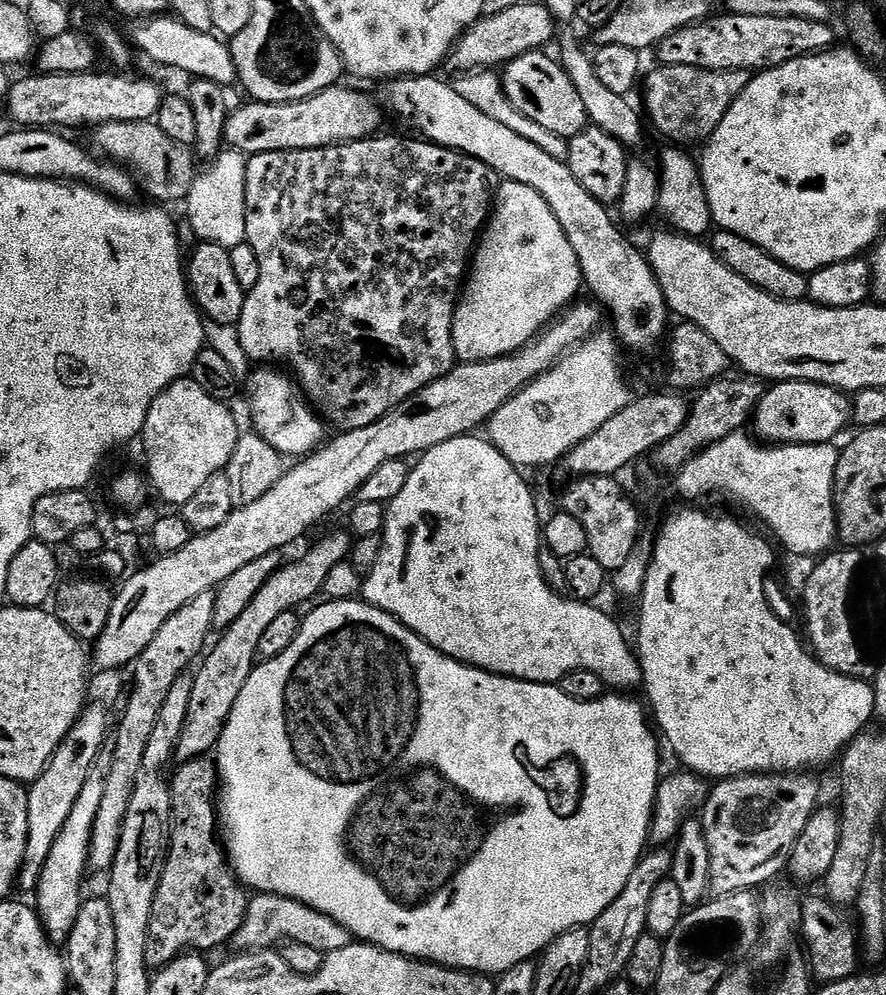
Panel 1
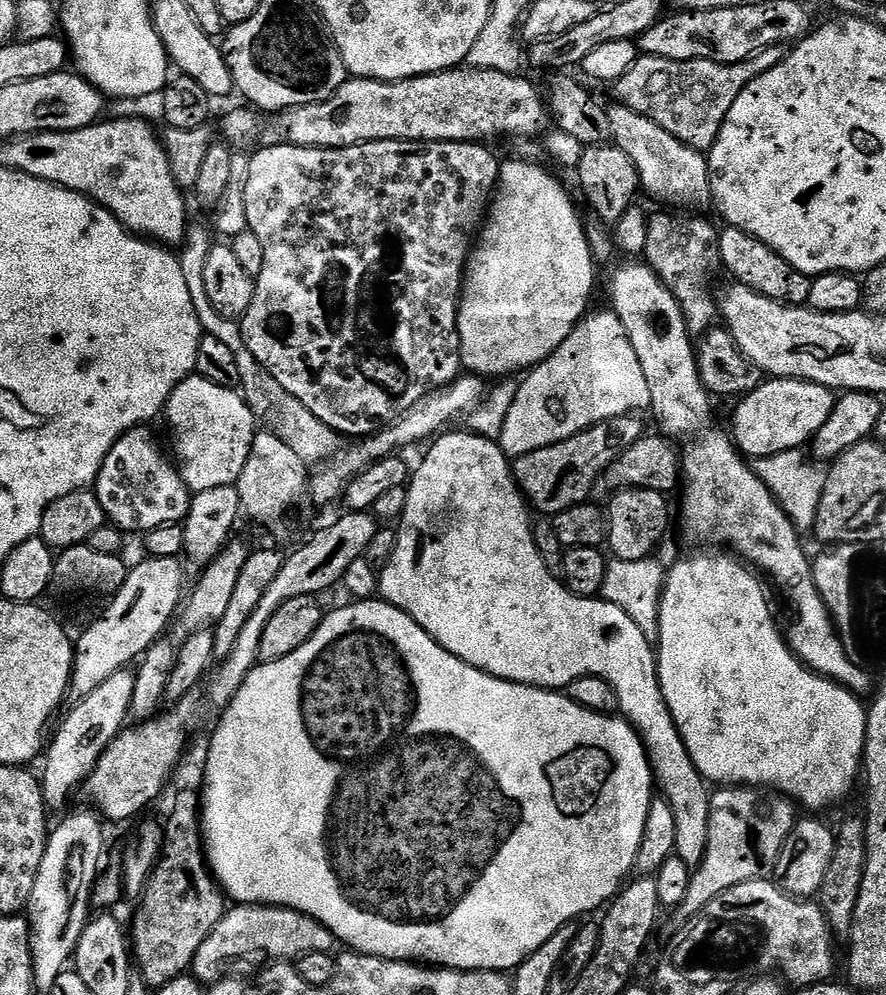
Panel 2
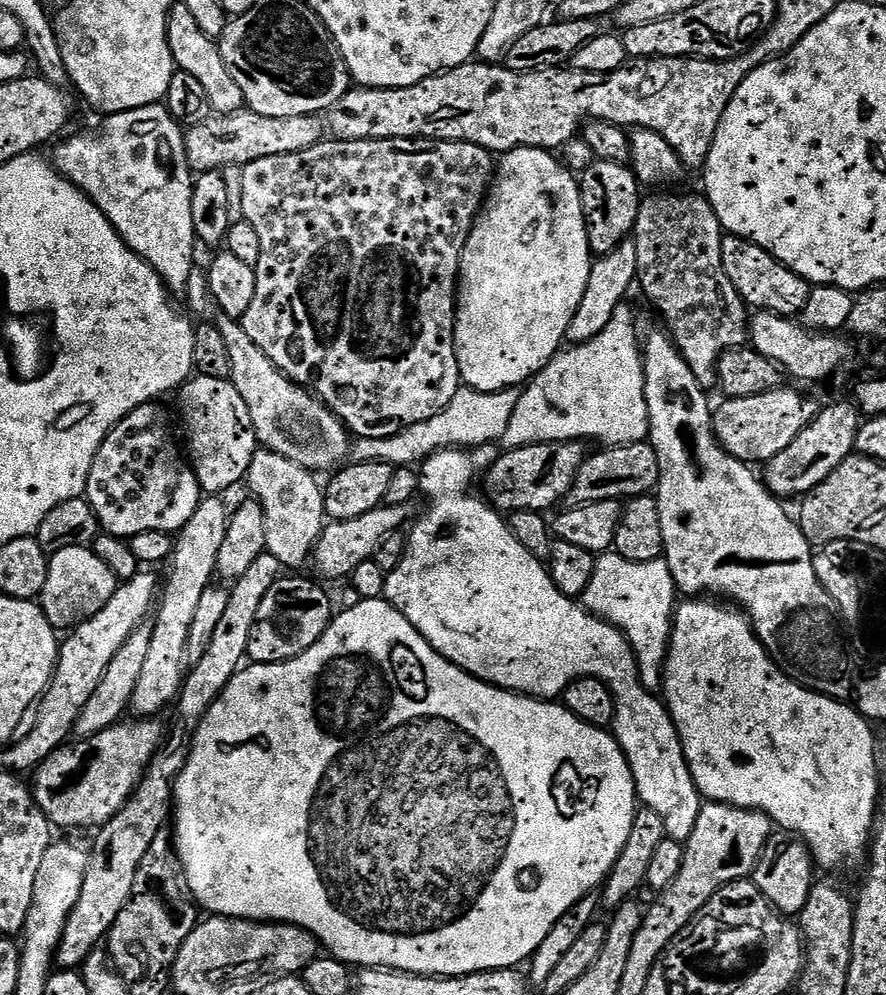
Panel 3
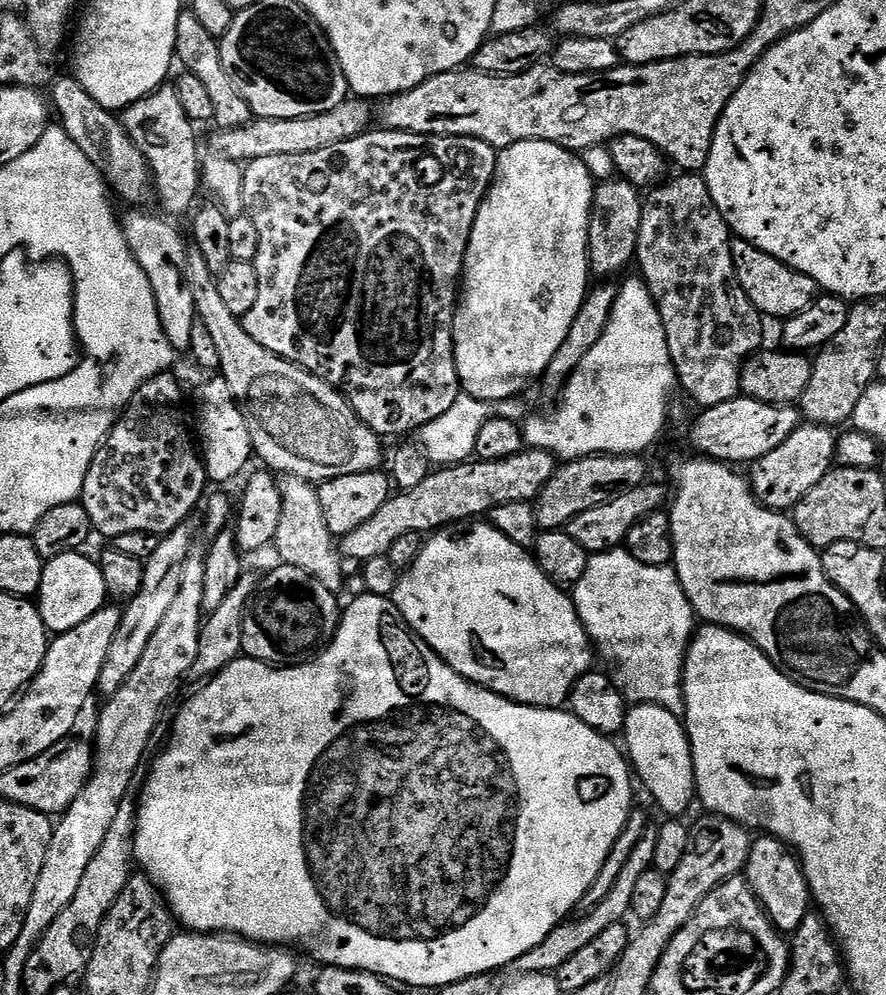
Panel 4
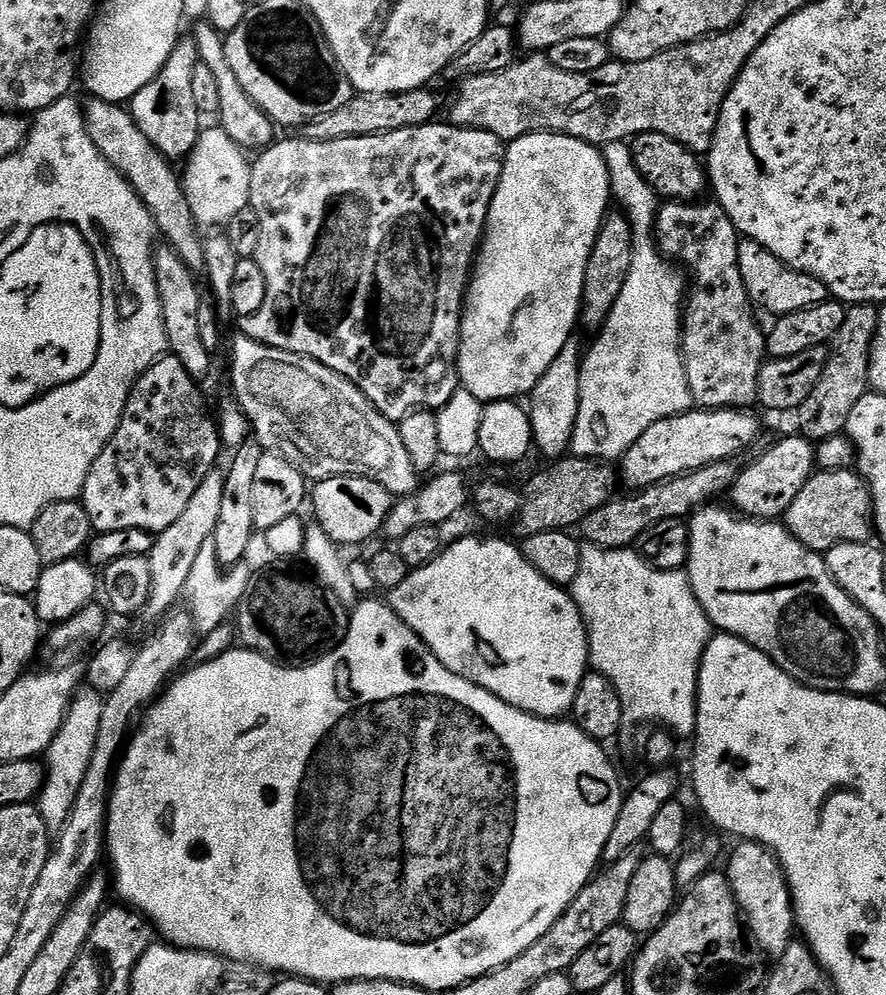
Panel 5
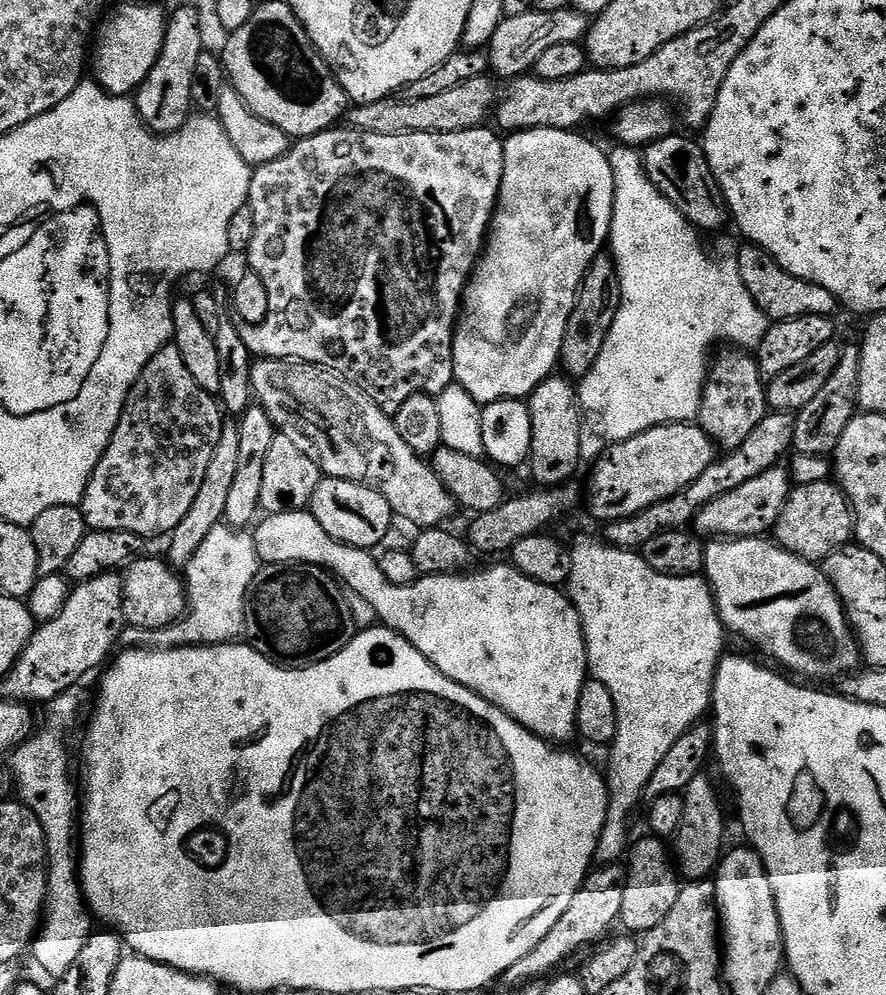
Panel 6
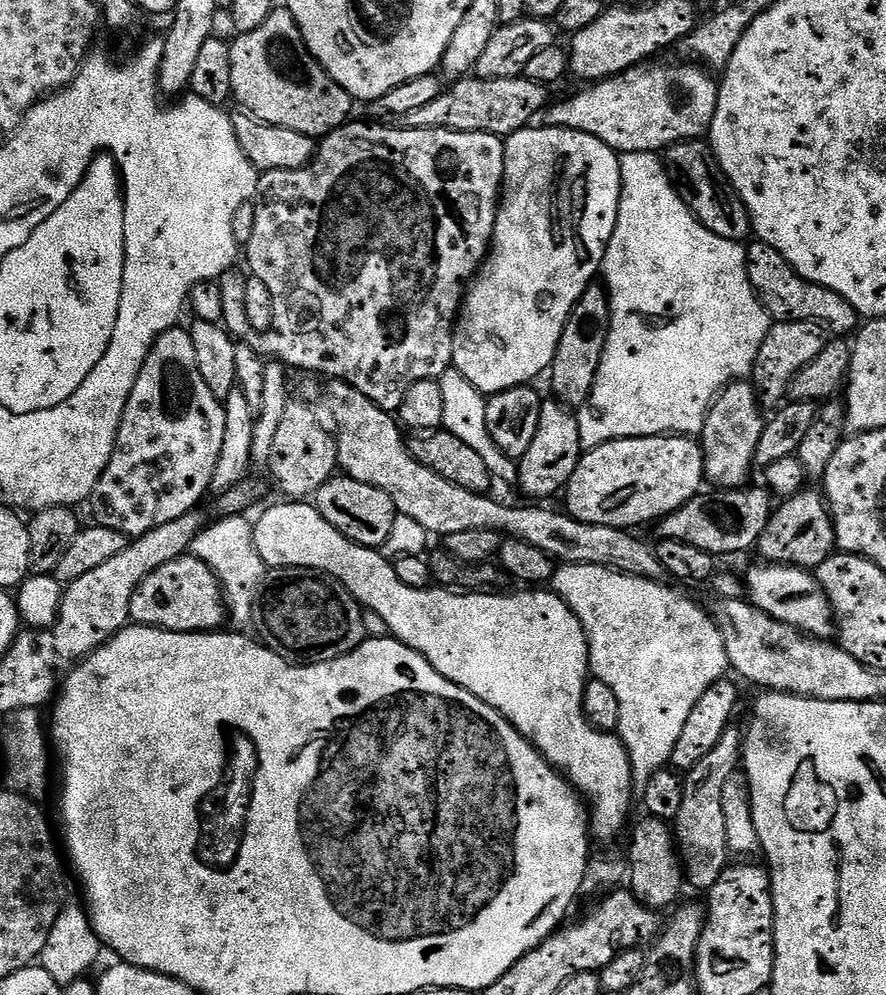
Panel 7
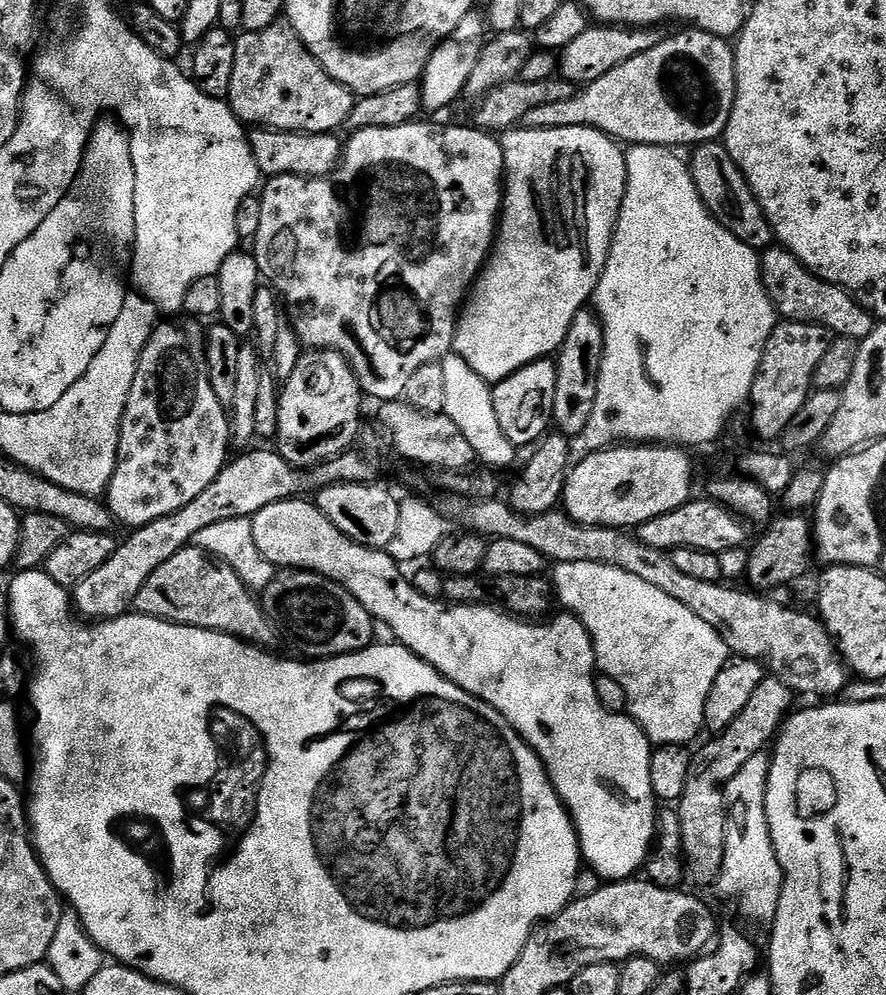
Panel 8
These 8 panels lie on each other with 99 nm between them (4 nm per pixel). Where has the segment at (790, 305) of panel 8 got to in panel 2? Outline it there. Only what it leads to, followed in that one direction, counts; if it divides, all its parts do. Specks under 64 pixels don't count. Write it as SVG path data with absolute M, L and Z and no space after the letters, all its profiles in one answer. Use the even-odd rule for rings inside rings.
M724 226L724 229L721 227L718 233L717 250L720 252L723 271L728 271L736 279L733 281L737 285L754 290L779 304L807 305L813 277L790 266L790 262L786 262L786 258L782 258L770 246L766 246L758 238L754 238L742 230Z

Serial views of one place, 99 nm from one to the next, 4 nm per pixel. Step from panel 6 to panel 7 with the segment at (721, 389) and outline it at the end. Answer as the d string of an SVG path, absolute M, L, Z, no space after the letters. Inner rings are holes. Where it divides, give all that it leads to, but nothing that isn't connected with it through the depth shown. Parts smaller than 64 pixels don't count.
M747 379L733 380L712 401L698 443L704 455L704 478L713 489L742 488L749 483L748 475L754 472L756 447L766 423L763 414L760 397Z

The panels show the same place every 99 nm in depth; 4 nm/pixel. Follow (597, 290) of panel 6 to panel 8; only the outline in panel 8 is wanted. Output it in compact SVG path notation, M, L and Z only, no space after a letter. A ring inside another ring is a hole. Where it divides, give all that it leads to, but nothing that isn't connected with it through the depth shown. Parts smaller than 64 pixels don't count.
M581 310L574 318L574 322L570 326L559 352L555 353L554 356L557 382L554 387L554 400L550 411L550 420L554 426L556 423L555 431L565 438L573 438L572 436L576 436L576 438L583 437L586 430L586 422L590 422L590 414L594 408L594 398L596 397L596 381L594 377L600 369L600 357L603 355L603 347L604 334L599 316L596 315L595 311Z

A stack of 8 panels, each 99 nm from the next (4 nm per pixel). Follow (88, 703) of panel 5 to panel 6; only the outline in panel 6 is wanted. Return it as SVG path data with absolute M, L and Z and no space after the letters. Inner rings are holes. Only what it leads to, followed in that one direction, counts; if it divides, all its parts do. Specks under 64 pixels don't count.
M77 686L50 701L43 709L44 721L41 724L39 721L35 731L16 745L6 760L19 803L25 804L44 827L48 851L48 899L44 902L42 927L32 941L30 956L51 978L64 976L66 970L74 966L78 954L82 954L82 946L86 946L94 931L94 916L84 898L78 867L78 817L82 812L82 792L77 777L76 780L72 777L72 743L80 724L80 699L84 690Z

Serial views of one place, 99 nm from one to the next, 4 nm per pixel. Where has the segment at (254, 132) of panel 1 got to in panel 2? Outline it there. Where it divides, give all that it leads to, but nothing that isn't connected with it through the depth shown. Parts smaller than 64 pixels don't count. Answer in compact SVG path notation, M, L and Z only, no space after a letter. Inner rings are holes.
M457 66L448 68L444 72L431 72L428 76L414 76L411 80L365 80L363 78L349 78L330 98L318 101L317 104L303 104L297 108L289 108L277 115L272 125L265 127L262 140L265 145L293 144L299 148L349 148L355 144L369 144L372 140L418 140L421 142L484 142L487 136L536 136L549 127L550 108L545 97L540 97L540 92L528 80L516 76L512 72L496 72L493 68L469 68Z

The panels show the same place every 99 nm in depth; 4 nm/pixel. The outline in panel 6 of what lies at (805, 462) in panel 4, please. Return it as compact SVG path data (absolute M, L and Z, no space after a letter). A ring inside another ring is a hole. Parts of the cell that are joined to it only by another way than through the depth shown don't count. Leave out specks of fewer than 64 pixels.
M777 466L766 470L766 474L758 474L758 478L750 478L750 482L738 486L738 490L730 494L722 494L722 498L710 502L710 506L702 506L694 521L695 531L704 538L746 540L763 537L775 529L778 518L782 514L782 506L786 506L788 495L792 493L793 487L787 467Z

